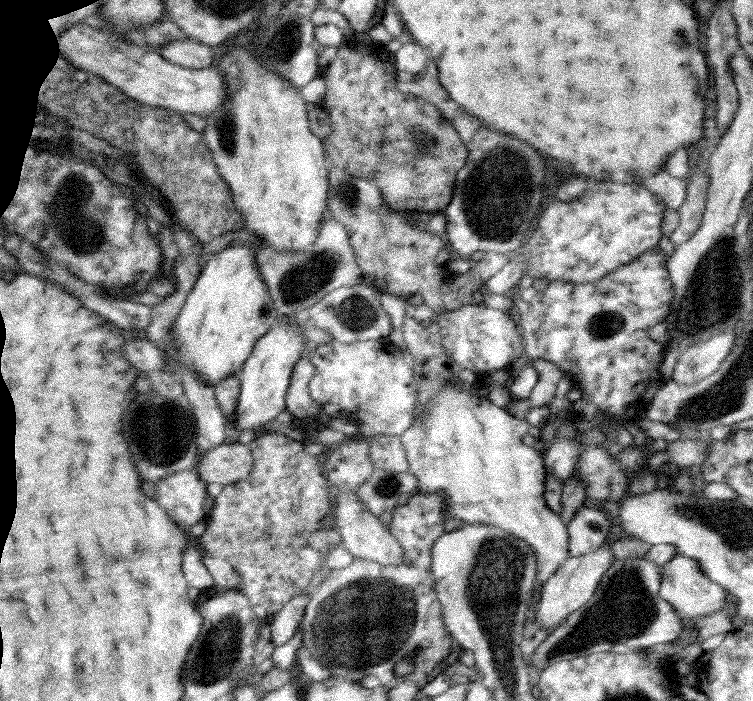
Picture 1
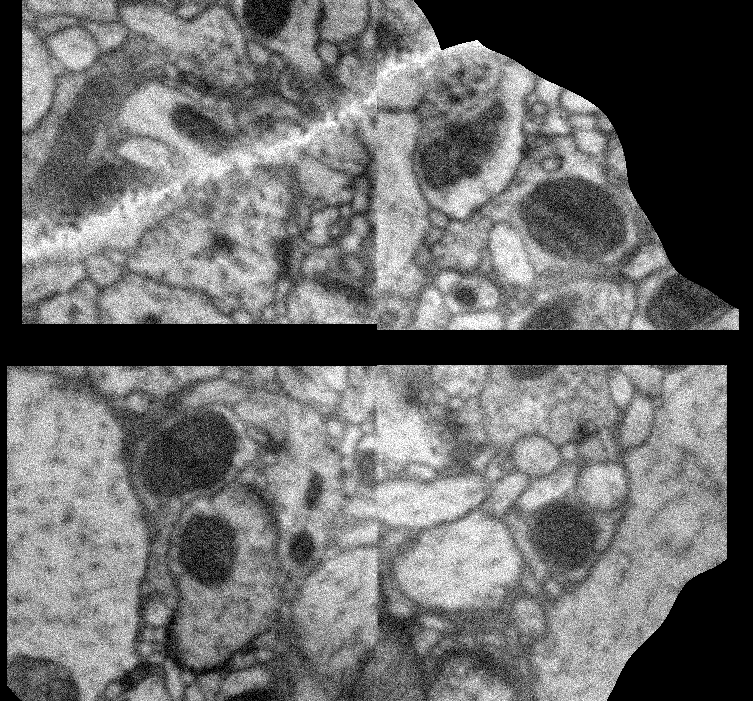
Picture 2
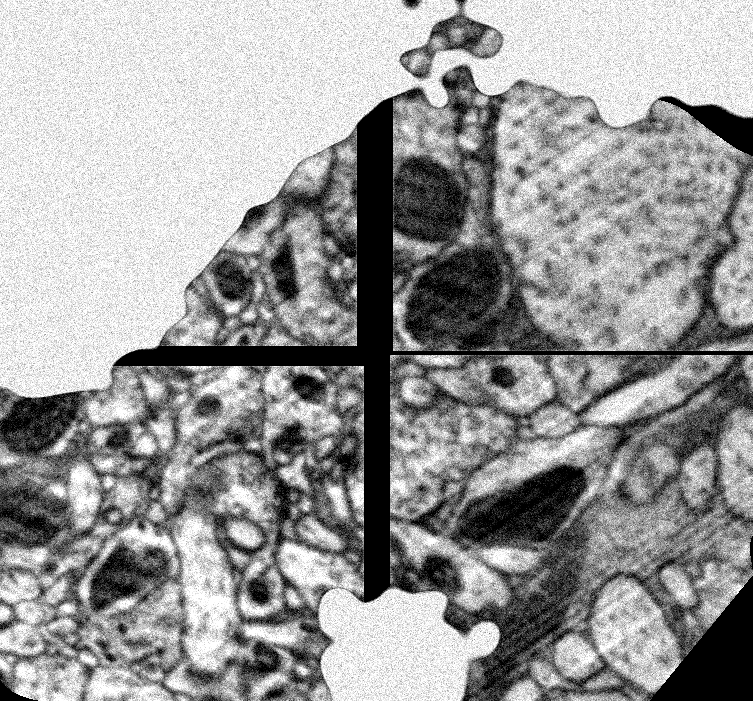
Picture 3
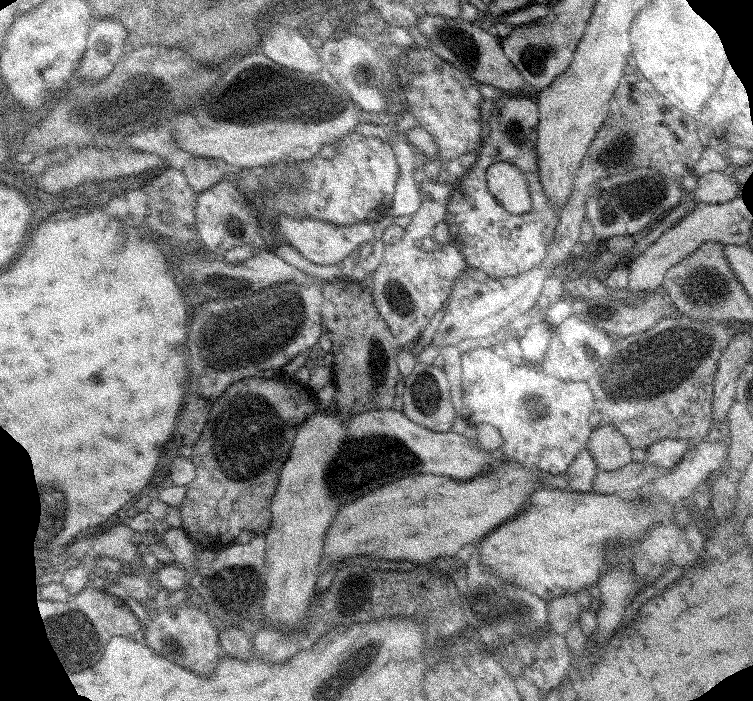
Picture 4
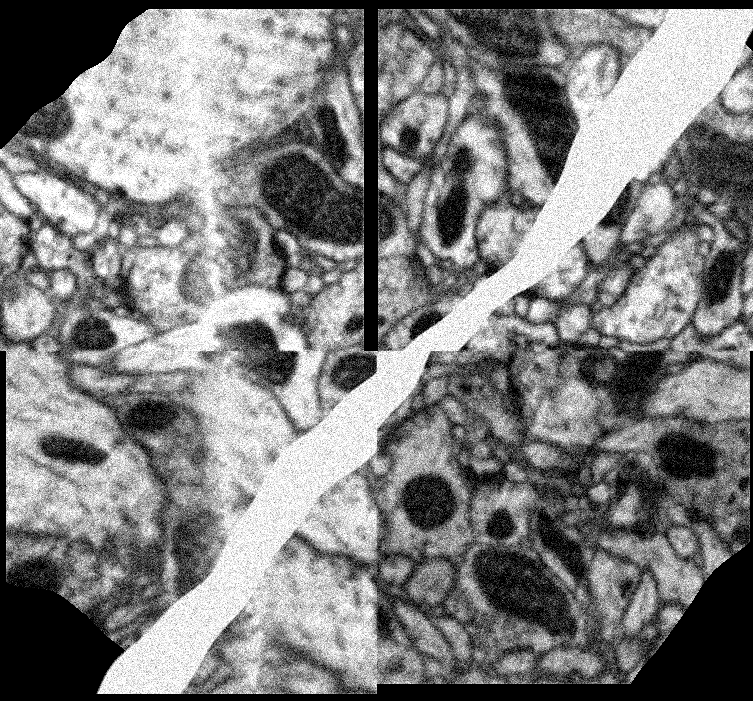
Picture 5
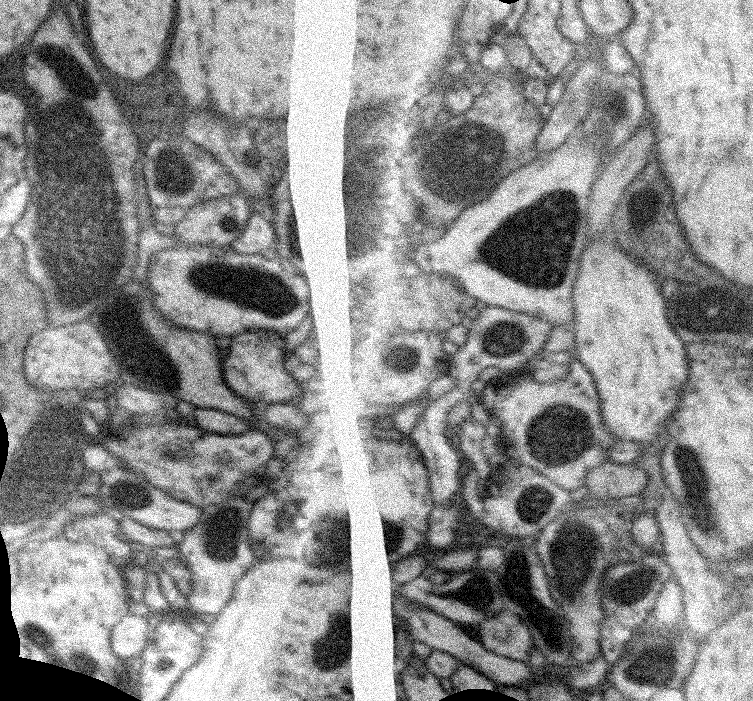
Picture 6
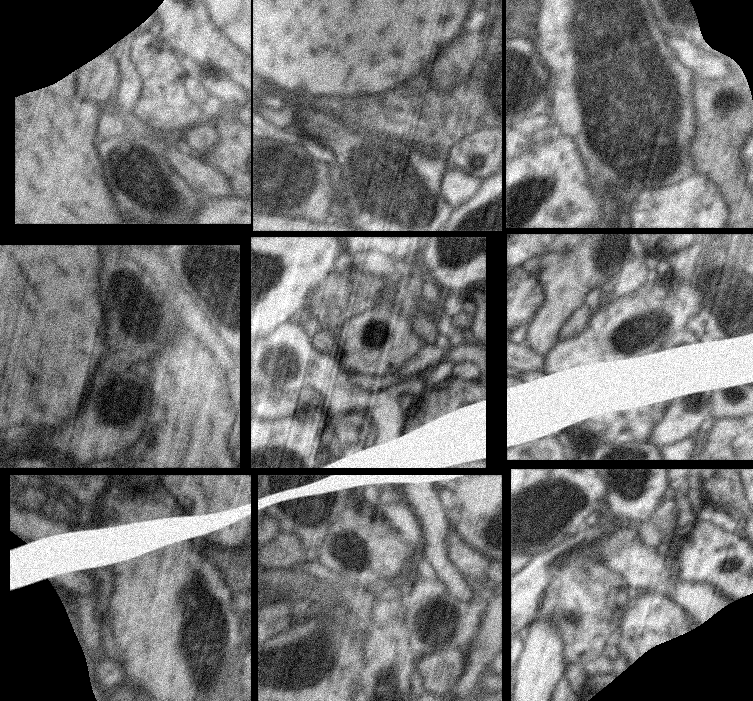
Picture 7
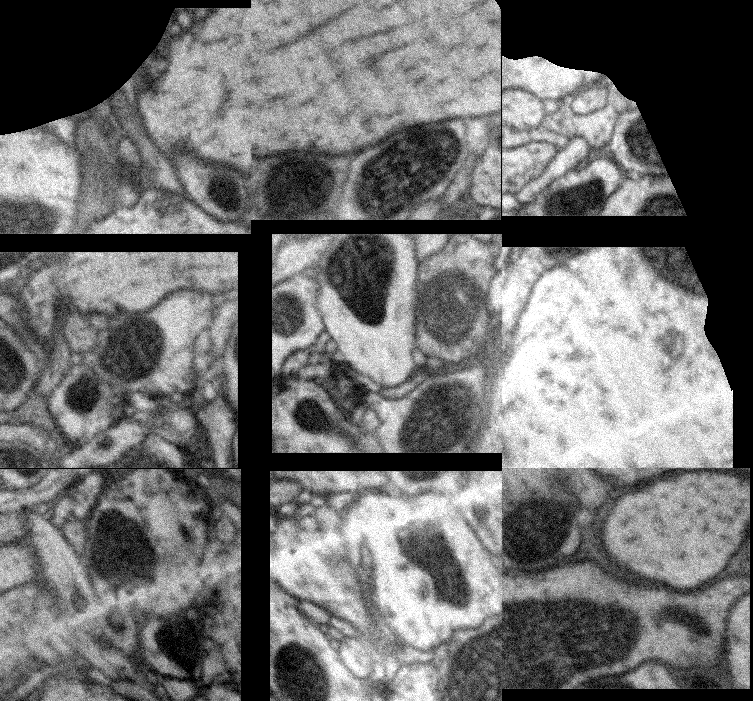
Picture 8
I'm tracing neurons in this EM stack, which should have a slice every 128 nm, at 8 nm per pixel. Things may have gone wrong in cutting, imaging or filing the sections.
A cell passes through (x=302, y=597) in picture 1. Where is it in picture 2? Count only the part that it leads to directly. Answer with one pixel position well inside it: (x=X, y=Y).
(x=649, y=257)

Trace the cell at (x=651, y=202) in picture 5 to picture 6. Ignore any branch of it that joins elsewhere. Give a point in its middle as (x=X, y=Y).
(x=131, y=398)

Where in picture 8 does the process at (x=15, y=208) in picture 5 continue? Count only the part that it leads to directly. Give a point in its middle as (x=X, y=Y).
(x=566, y=159)

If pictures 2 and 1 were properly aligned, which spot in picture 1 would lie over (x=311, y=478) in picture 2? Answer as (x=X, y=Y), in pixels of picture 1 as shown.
(x=400, y=265)

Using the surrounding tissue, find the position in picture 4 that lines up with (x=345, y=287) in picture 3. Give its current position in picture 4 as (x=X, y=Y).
(x=322, y=352)

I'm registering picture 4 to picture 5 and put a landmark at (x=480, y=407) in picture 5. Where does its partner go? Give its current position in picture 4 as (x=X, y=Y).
(x=484, y=313)

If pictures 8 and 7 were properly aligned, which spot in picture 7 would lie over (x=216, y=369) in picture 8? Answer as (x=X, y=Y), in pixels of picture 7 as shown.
(x=299, y=395)

